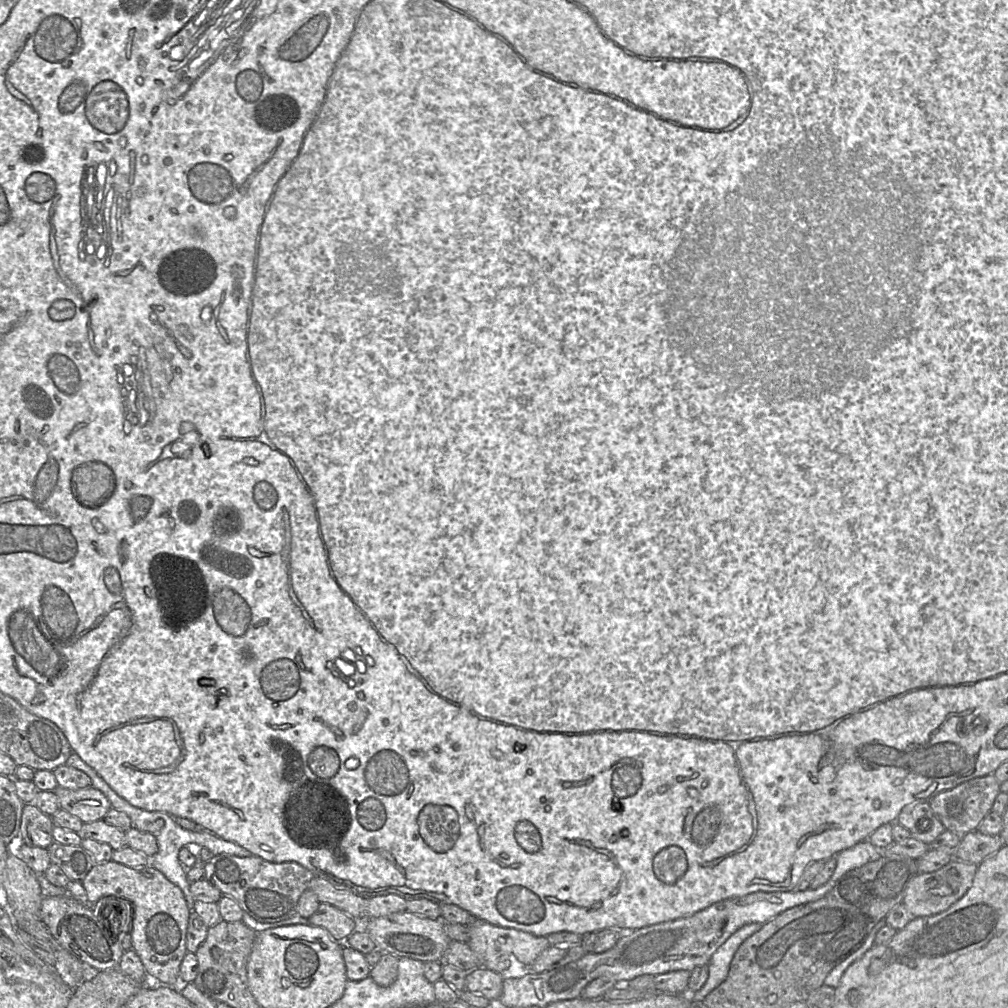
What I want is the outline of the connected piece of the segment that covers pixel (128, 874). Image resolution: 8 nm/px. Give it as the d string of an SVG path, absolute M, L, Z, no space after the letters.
M113 860L95 864L82 879L82 885L86 891L87 902L96 902L103 896L116 896L127 899L132 903L132 928L130 933L132 949L140 957L147 977L154 983L180 986L179 969L183 957L187 953L186 932L192 911L192 909L189 909L182 891L169 882L164 874L151 864L129 867Z

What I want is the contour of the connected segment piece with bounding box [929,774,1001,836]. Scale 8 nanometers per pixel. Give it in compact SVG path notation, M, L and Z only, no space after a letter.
M993 774L975 777L938 793L929 803L934 815L942 822L945 829L963 836L976 830L991 810L996 796L1000 793L1000 784Z

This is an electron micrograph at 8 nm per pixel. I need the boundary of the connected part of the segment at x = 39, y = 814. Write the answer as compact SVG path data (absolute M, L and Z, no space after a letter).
M25 803L22 810L19 841L28 845L48 848L53 838L54 822L33 803Z

